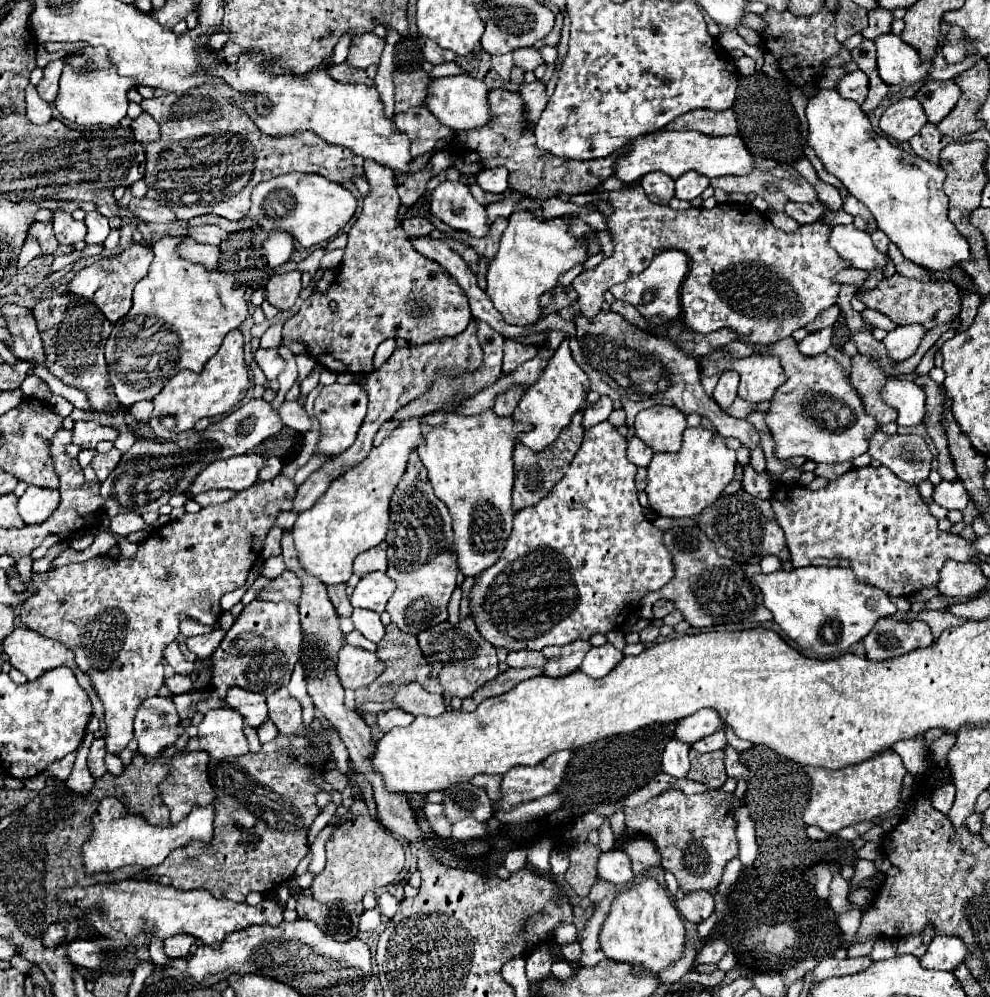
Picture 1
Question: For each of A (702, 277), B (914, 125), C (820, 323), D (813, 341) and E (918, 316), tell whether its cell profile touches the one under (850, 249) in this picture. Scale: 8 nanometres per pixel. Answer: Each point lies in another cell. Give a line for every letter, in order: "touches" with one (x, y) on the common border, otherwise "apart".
A: touches (836, 249)
B: apart
C: apart
D: apart
E: touches (859, 268)

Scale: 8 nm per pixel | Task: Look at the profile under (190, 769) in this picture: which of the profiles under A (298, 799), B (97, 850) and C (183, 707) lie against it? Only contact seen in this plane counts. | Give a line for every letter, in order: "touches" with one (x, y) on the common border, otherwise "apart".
A: touches (210, 782)
B: touches (191, 810)
C: apart

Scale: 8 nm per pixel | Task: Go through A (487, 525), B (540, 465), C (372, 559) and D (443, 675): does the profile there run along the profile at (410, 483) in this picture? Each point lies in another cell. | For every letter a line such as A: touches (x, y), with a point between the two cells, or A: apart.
A: touches (443, 503)
B: apart
C: touches (386, 554)
D: touches (432, 626)

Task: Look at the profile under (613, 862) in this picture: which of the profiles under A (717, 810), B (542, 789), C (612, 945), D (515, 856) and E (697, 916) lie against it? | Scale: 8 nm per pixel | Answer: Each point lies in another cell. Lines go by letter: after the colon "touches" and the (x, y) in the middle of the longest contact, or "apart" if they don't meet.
A: apart
B: apart
C: touches (628, 885)
D: apart
E: apart

